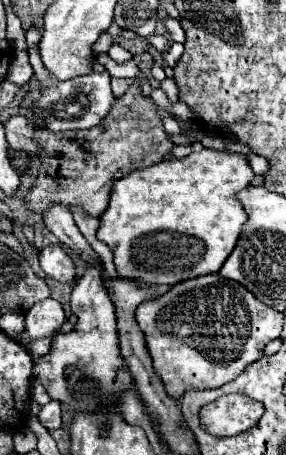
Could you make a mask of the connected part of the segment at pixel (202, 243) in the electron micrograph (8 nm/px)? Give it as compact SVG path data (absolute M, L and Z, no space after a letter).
M194 147L194 151L188 155L188 157L182 157L182 159L176 159L176 157L170 157L170 159L164 159L156 165L150 165L146 169L136 169L132 171L130 175L118 179L112 187L112 195L110 195L110 205L108 209L102 213L100 217L100 229L98 229L98 239L104 241L112 253L114 253L114 265L118 269L118 275L120 277L126 277L126 279L138 279L138 281L144 281L144 283L150 283L150 285L176 285L180 281L186 281L186 279L192 279L192 277L198 277L198 275L208 275L208 273L218 273L220 267L224 265L224 261L228 259L228 255L232 253L238 237L240 237L240 231L244 227L244 223L248 221L246 217L246 211L244 207L240 207L240 201L236 199L236 195L250 187L252 185L252 179L254 179L254 171L248 163L248 159L240 153L232 153L232 151L216 151L216 149L206 149L206 147Z

